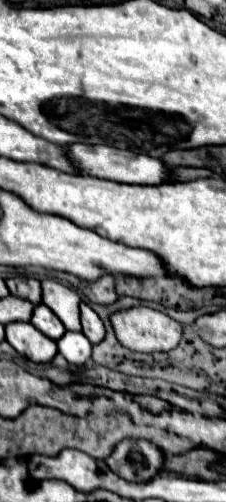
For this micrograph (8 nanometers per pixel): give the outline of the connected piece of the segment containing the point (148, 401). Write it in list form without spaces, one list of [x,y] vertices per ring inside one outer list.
[[[121,394],[121,396],[129,396],[135,402],[139,402],[141,406],[145,406],[145,408],[169,408],[171,410],[171,404],[167,404],[167,402],[159,400],[159,398],[153,398],[153,396],[131,396],[131,394]]]

